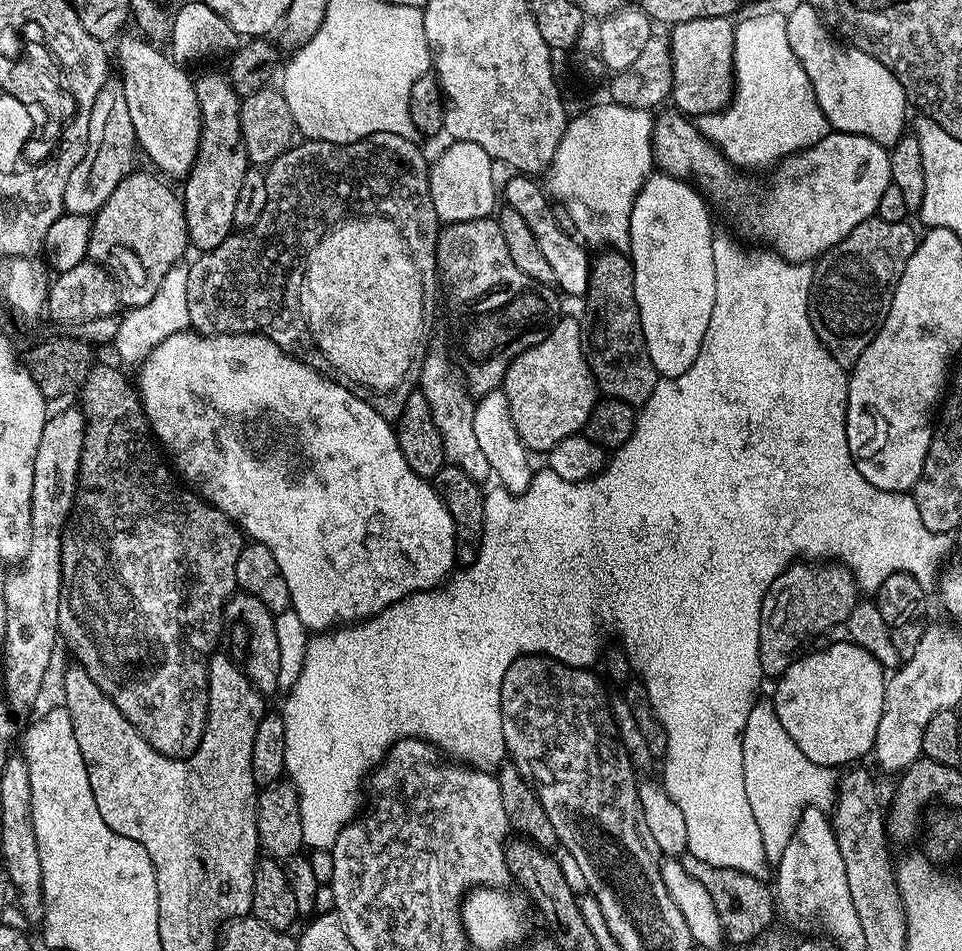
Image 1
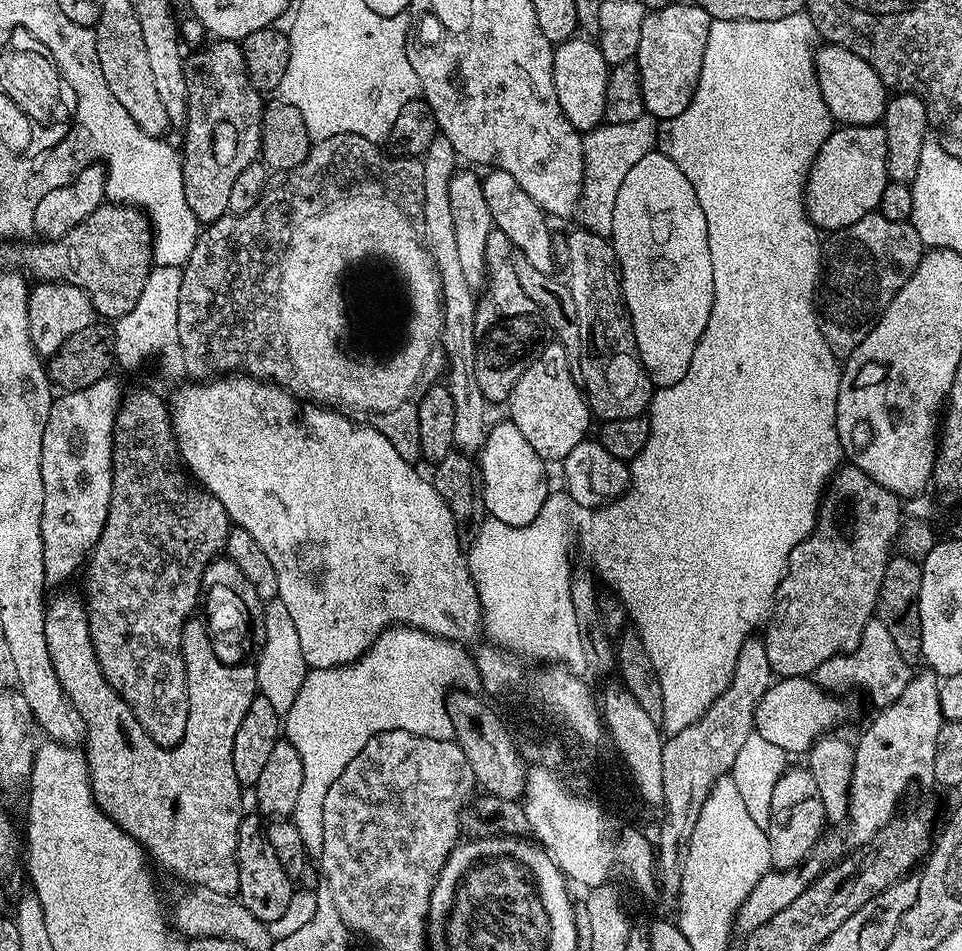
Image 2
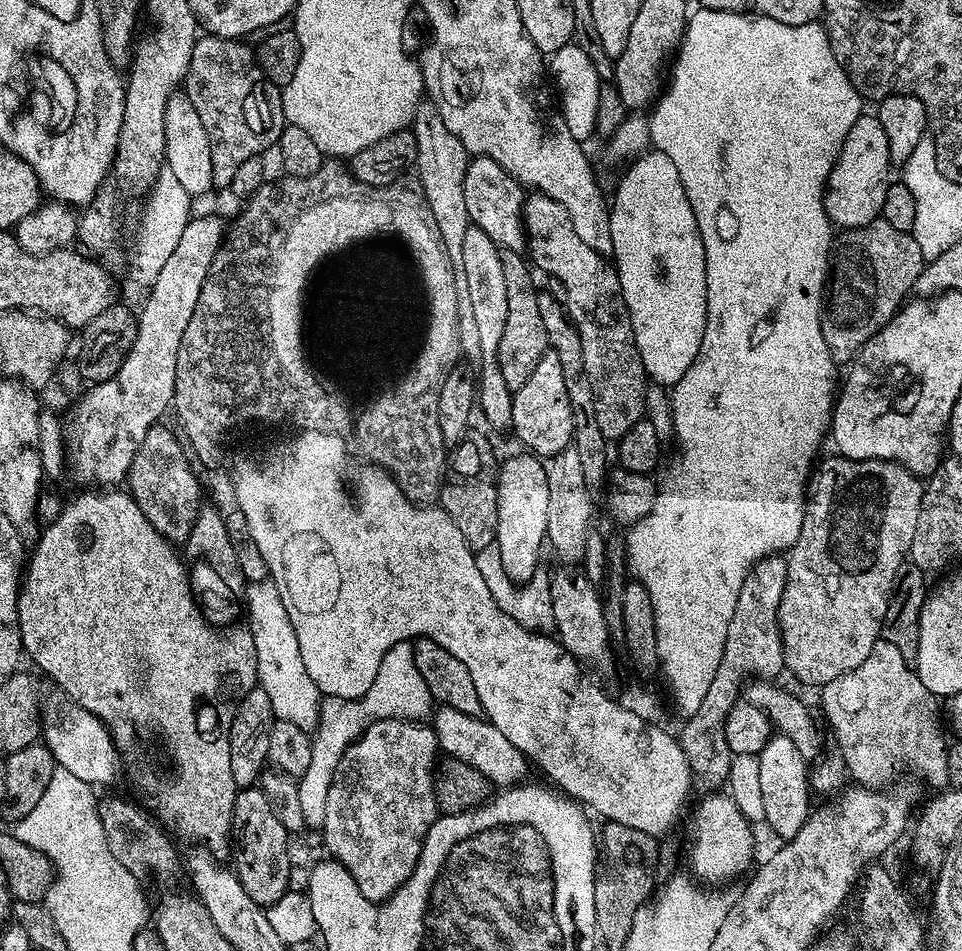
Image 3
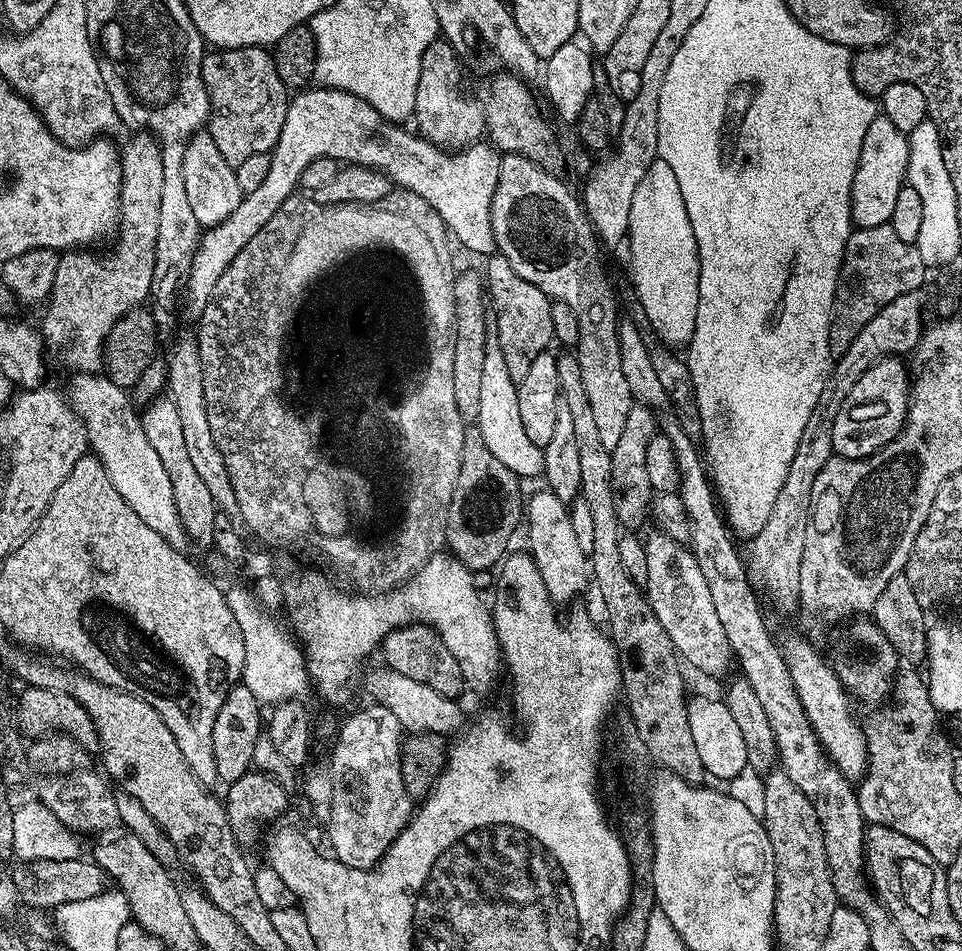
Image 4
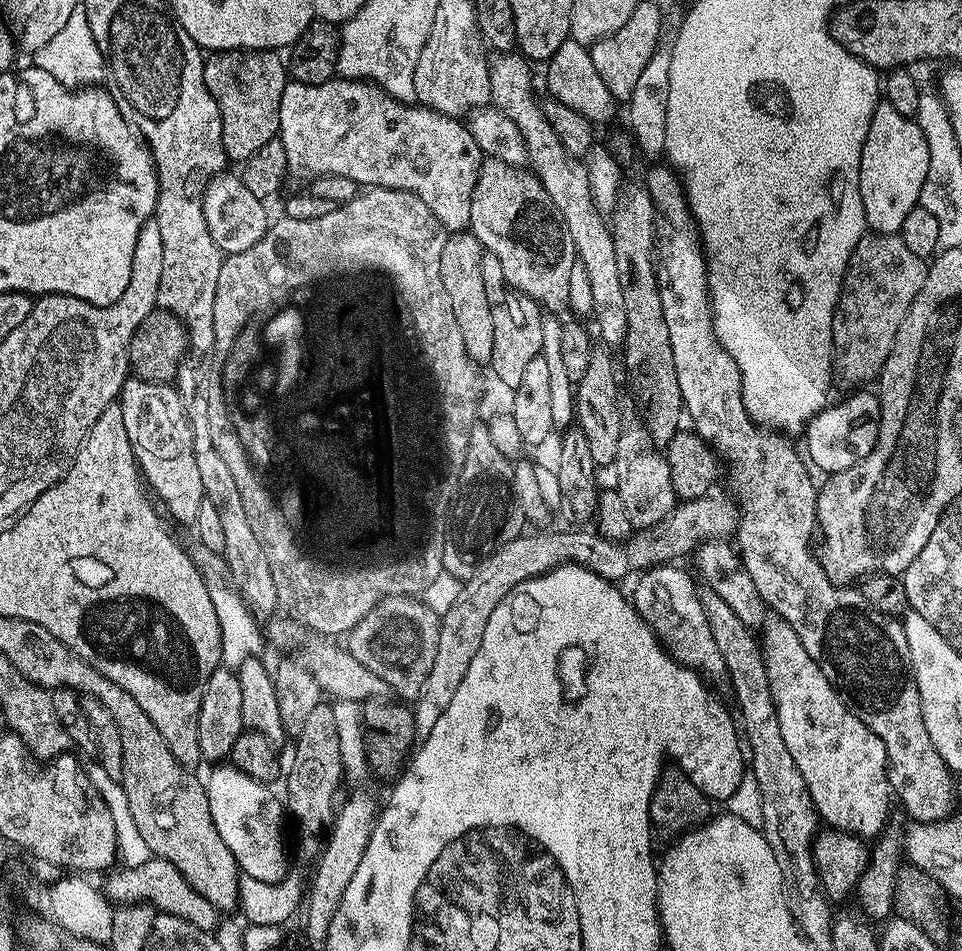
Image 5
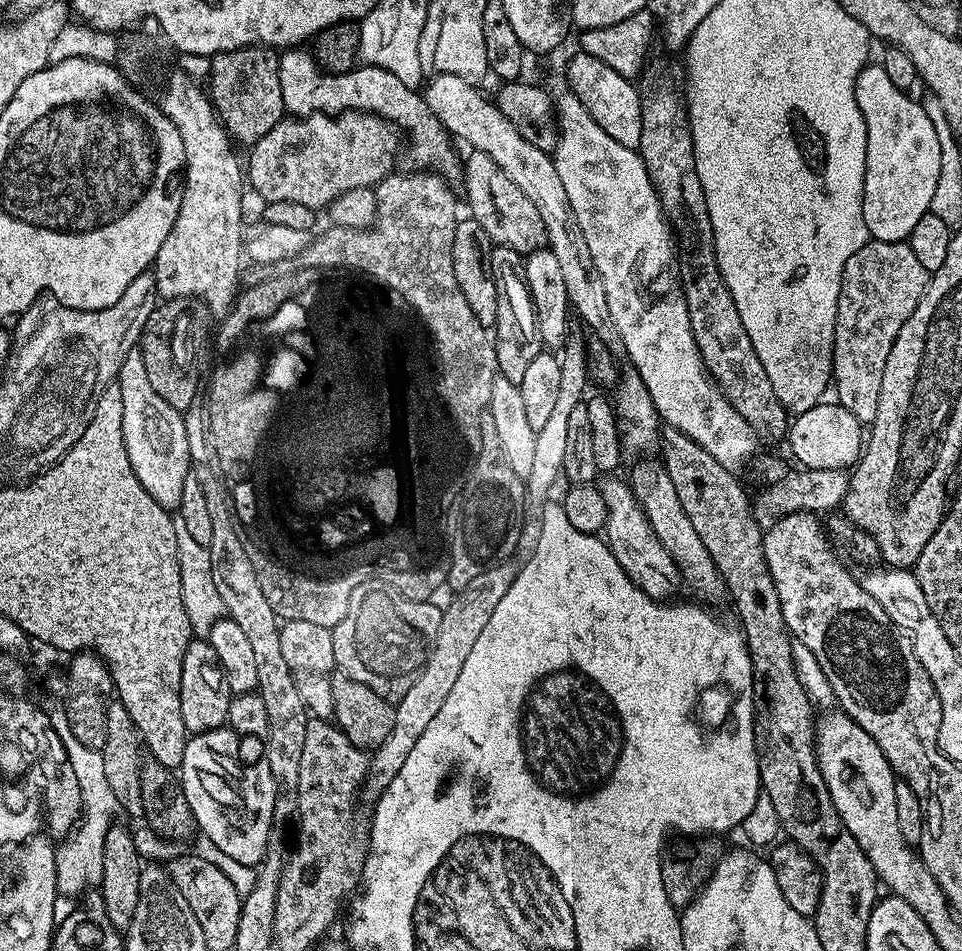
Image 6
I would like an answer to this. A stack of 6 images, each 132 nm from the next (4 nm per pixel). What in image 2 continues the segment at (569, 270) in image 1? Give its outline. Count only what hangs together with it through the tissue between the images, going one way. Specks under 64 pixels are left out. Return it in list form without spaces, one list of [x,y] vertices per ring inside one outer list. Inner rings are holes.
[[[492,170],[487,175],[488,177],[483,177],[482,183],[493,225],[517,248],[515,251],[524,256],[530,266],[534,266],[534,270],[551,273],[554,234],[547,228],[546,214],[538,206],[538,202],[534,202],[534,198],[530,198],[530,194],[526,194],[526,190],[522,190],[522,186],[518,186],[518,182],[510,178],[510,174]]]

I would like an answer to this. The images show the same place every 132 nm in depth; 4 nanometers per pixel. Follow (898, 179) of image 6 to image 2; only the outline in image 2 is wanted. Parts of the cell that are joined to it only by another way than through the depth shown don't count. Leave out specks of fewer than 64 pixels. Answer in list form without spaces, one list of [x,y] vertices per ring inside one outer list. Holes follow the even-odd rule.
[[[880,124],[840,126],[833,130],[816,155],[808,175],[806,203],[809,220],[817,228],[829,228],[829,233],[835,234],[877,211],[882,190],[886,190],[890,182],[886,158],[886,134]]]

